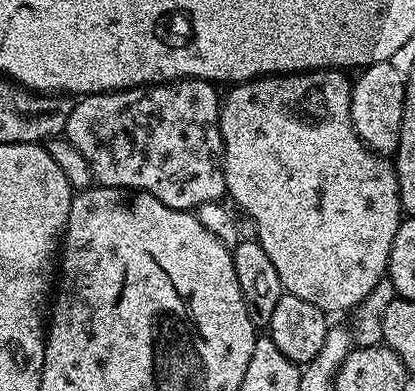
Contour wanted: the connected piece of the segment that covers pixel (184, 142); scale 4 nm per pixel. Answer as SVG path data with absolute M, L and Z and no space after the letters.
M180 78L176 82L156 82L145 86L133 86L127 90L109 90L103 94L87 94L79 97L71 105L70 114L66 117L64 137L76 148L76 152L80 152L80 156L84 156L84 160L88 160L90 170L101 185L137 190L156 196L156 200L168 204L168 208L193 211L200 204L221 202L227 197L226 177L222 171L222 133L220 132L222 107L220 105L220 90L219 94L218 90L219 87L215 83L206 82L203 78Z

